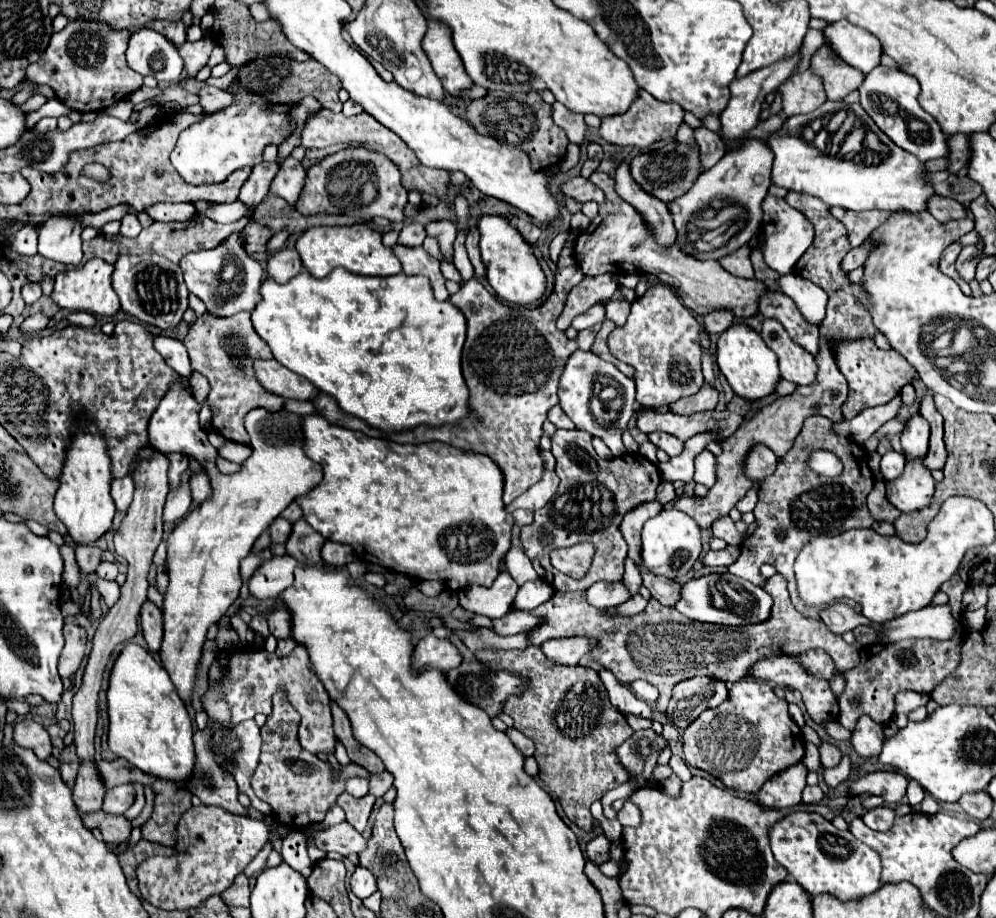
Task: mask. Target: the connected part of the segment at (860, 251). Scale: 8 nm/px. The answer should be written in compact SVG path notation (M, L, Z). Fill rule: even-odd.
M866 247L850 249L850 251L846 253L846 257L842 259L842 271L844 271L844 273L850 273L850 271L858 269L858 267L864 263L864 259L868 257L868 251L870 251L870 249L866 249Z

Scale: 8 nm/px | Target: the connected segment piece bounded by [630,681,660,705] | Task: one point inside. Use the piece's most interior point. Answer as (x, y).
(643, 689)

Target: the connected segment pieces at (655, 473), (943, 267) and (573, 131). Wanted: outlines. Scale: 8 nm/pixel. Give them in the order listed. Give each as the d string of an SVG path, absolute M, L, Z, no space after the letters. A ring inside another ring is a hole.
M558 429L552 435L552 453L556 457L556 475L560 477L560 487L542 509L534 511L534 521L520 529L524 553L532 561L536 573L546 583L552 583L550 551L590 541L596 547L594 565L590 573L584 579L580 579L578 585L554 585L556 591L586 591L590 585L598 581L622 579L628 547L620 533L620 523L628 511L656 499L656 487L662 481L658 467L640 455L614 457L610 461L600 459L592 447L592 435L580 429ZM542 533L552 535L550 545L540 543Z
M952 243L950 247L946 247L944 249L944 253L942 253L942 259L940 259L940 271L944 273L944 275L948 275L948 277L952 277L958 285L960 285L960 289L966 293L966 295L972 295L972 291L970 291L970 285L958 275L958 271L956 271L956 267L954 267L954 263L956 263L956 257L958 257L958 253L960 253L960 249L962 249L962 245L960 243Z
M554 103L552 107L554 107L554 123L566 131L570 143L582 145L584 143L584 131L586 131L584 117L568 111L562 103Z

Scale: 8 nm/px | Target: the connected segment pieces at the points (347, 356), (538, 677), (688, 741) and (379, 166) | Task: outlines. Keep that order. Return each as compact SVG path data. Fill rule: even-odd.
M338 267L328 277L316 279L308 271L302 271L284 285L276 283L272 277L268 277L260 287L260 297L262 299L256 303L256 307L252 311L252 325L254 325L256 333L266 341L266 345L272 349L274 359L278 363L282 363L284 367L288 367L290 371L312 381L320 391L332 395L336 401L340 401L340 407L346 413L360 417L360 419L368 421L372 427L382 429L382 431L404 431L404 429L412 429L418 425L436 425L438 427L444 423L458 423L458 419L464 419L464 415L468 413L468 387L464 387L464 377L462 377L462 369L460 369L462 345L466 339L466 319L464 319L462 311L458 307L454 307L452 303L448 303L448 301L440 303L434 299L430 281L426 277L422 277L422 275L408 277L404 273L398 273L392 277L362 277L362 275L356 275L356 273L350 273L342 267Z
M528 647L524 651L480 651L478 659L528 677L528 691L508 699L504 713L514 719L514 727L520 733L536 743L534 757L540 765L538 777L558 797L566 817L580 829L592 831L590 805L598 801L604 791L628 781L628 773L614 757L614 747L634 733L626 717L612 707L598 673L582 665L552 663L540 647Z
M740 681L716 709L704 711L684 733L684 761L724 783L724 787L756 793L770 777L786 771L804 757L804 735L788 717L786 699L774 695L774 685Z
M364 147L344 149L338 151L308 169L308 179L304 191L300 195L300 203L296 209L302 215L314 213L334 213L334 215L354 215L362 219L372 217L386 217L388 221L404 221L404 203L408 201L408 191L402 185L398 167L386 157L376 151L368 151ZM370 185L374 189L374 199L370 203L360 201L360 189Z

